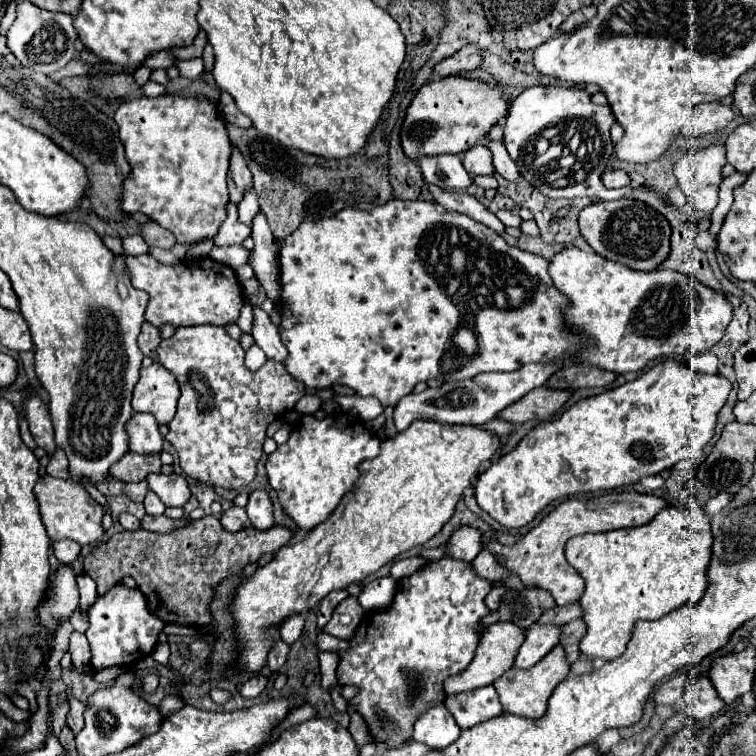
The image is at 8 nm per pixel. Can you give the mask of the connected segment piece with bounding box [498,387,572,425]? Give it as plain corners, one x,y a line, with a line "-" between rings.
540,387
536,391
530,391
520,403
514,403
512,407
506,407
500,411
500,419
512,423
512,425
522,425
526,421
546,421
550,419
570,397
570,391
554,391

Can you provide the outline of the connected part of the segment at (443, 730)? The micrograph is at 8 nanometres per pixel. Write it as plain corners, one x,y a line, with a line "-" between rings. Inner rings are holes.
438,703
436,707
422,713
420,719
414,723
412,741
444,749
452,741
456,741
458,735
460,727
456,727
456,719
452,717
452,713
446,709
444,703

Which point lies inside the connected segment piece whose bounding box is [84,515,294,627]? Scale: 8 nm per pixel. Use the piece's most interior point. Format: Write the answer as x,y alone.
177,571

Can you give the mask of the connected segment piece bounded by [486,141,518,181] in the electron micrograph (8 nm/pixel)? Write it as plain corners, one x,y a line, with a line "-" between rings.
488,141
486,147
492,151
494,155
494,169
508,181
516,181
518,179
518,169
516,163
510,159
506,147
500,141

